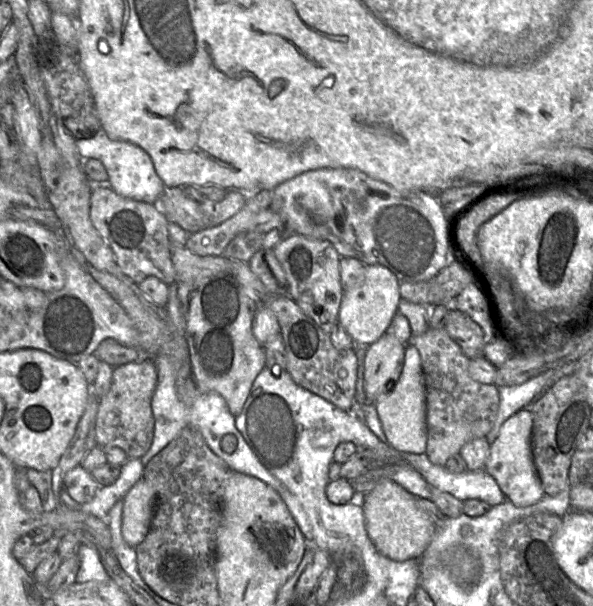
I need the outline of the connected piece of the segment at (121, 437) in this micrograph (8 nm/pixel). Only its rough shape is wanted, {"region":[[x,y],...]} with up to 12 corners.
{"region":[[156,365],[113,368],[99,401],[97,446],[141,458],[154,436]]}

